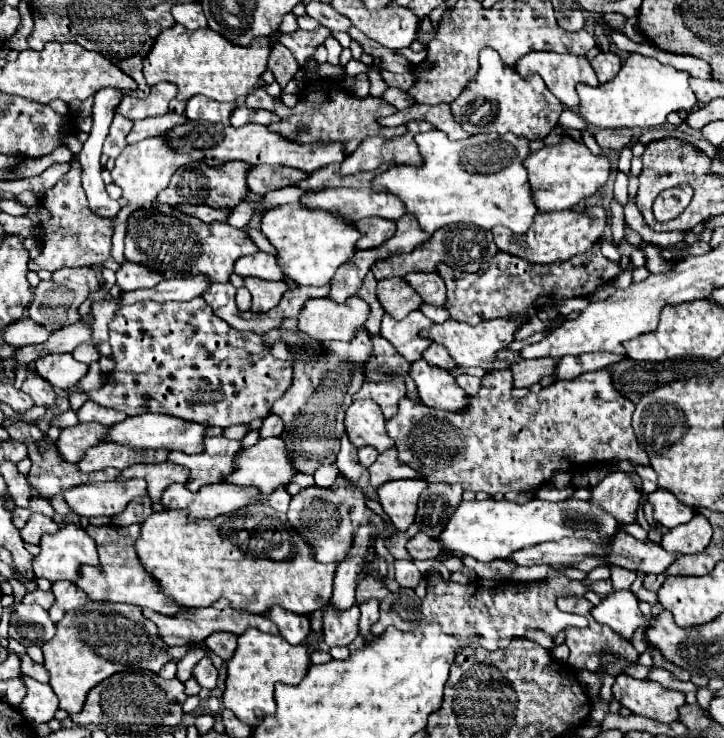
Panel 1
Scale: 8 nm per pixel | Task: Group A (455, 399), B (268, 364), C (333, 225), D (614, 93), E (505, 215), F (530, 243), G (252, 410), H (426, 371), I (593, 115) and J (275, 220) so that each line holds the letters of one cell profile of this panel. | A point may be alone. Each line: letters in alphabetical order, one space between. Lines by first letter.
A H
B G
C J
D I
E
F

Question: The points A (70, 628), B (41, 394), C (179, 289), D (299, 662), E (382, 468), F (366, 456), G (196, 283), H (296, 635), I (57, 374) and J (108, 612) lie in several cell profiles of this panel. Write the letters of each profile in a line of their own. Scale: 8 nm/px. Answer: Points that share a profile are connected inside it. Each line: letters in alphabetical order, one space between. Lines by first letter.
A J
B
C G
D
E
F
H
I

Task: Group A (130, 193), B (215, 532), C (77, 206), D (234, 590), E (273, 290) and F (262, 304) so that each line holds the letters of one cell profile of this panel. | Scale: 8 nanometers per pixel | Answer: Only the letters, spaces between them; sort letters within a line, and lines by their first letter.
A
B D
C
E F

